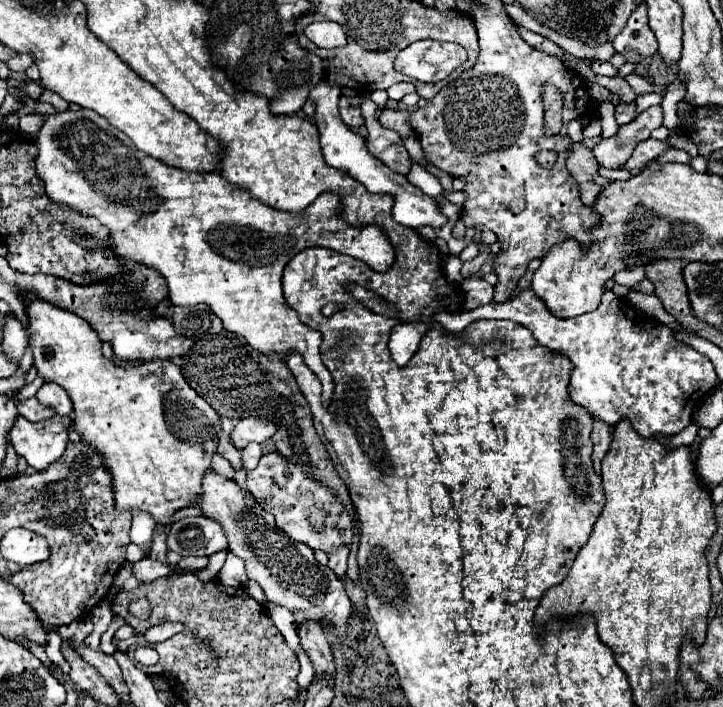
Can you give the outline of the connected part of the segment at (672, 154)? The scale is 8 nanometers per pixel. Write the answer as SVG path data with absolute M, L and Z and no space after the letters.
M673 147L655 159L659 163L678 162L683 164L689 164L690 160L691 157L687 152Z

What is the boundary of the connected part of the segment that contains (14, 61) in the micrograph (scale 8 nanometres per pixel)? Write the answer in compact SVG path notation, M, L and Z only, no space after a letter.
M19 54L19 56L15 56L15 58L11 58L7 62L9 70L13 70L13 72L25 72L31 64L33 64L33 60L29 56L25 56L25 54Z

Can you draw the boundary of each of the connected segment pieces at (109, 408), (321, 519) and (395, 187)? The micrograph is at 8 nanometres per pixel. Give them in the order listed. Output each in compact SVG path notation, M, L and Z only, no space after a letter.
M23 296L29 314L33 364L45 382L59 384L73 402L73 428L81 440L103 456L113 478L115 508L119 512L147 512L155 524L169 526L177 510L191 506L201 496L201 480L211 470L211 458L217 454L221 432L219 414L201 398L171 360L153 360L139 366L117 366L101 352L97 332L77 314L53 306L37 296Z
M265 454L259 466L247 472L247 486L263 510L275 516L277 528L287 532L293 540L307 544L311 550L323 550L329 556L329 568L343 578L347 572L347 556L353 540L353 518L337 500L333 490L309 478L297 464L281 454Z
M325 80L321 84L317 84L309 94L309 98L317 102L317 116L315 118L317 118L317 128L321 134L321 150L323 150L325 162L337 170L347 172L355 180L359 180L369 192L391 194L395 198L393 220L397 220L399 224L409 226L409 228L421 228L421 226L439 228L439 226L447 224L447 218L437 210L437 204L431 196L423 194L417 186L413 186L407 180L407 176L401 176L401 174L389 170L385 164L381 164L381 160L377 160L373 154L369 154L365 138L343 124L343 120L339 116L339 108L337 108L339 96L341 96L341 88L337 88L335 84L329 84Z

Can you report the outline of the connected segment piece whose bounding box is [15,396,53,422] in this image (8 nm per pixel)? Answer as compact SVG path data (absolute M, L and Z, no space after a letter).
M35 396L21 400L21 402L15 398L15 404L17 404L19 414L25 416L29 422L41 422L41 420L47 420L53 416L53 412L49 412L49 408L41 408L41 404Z

